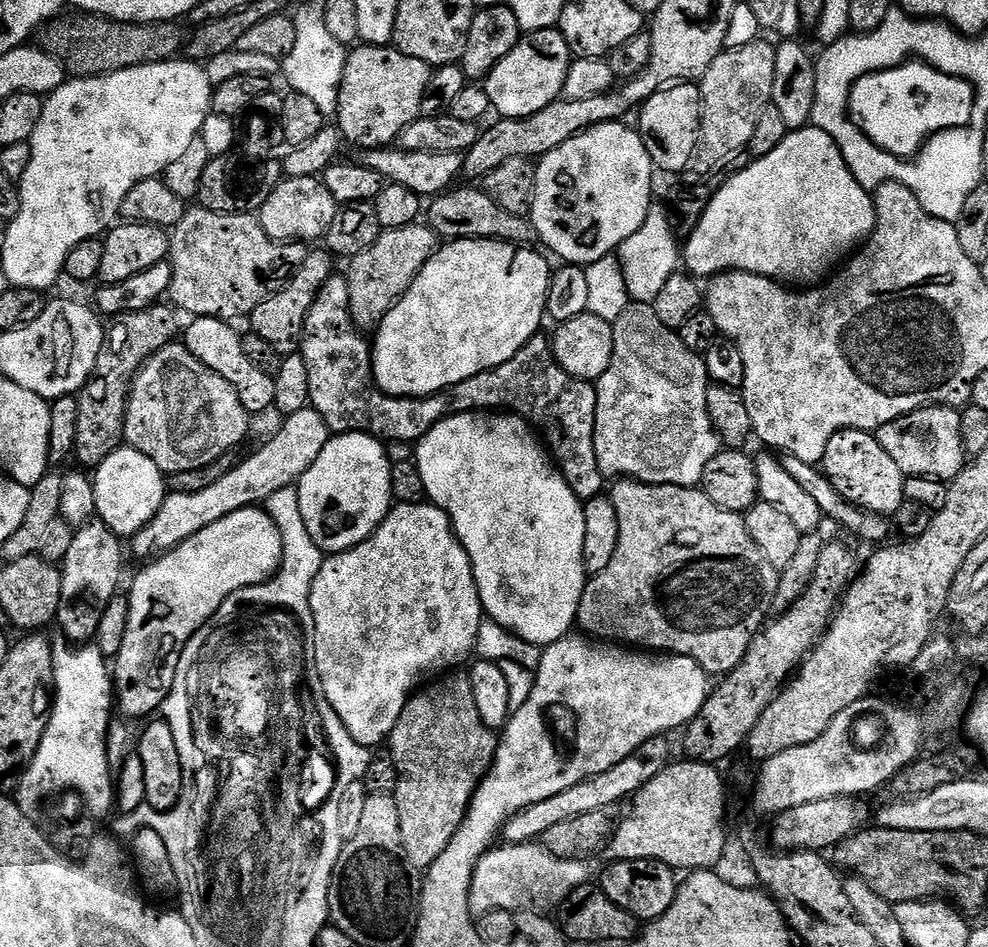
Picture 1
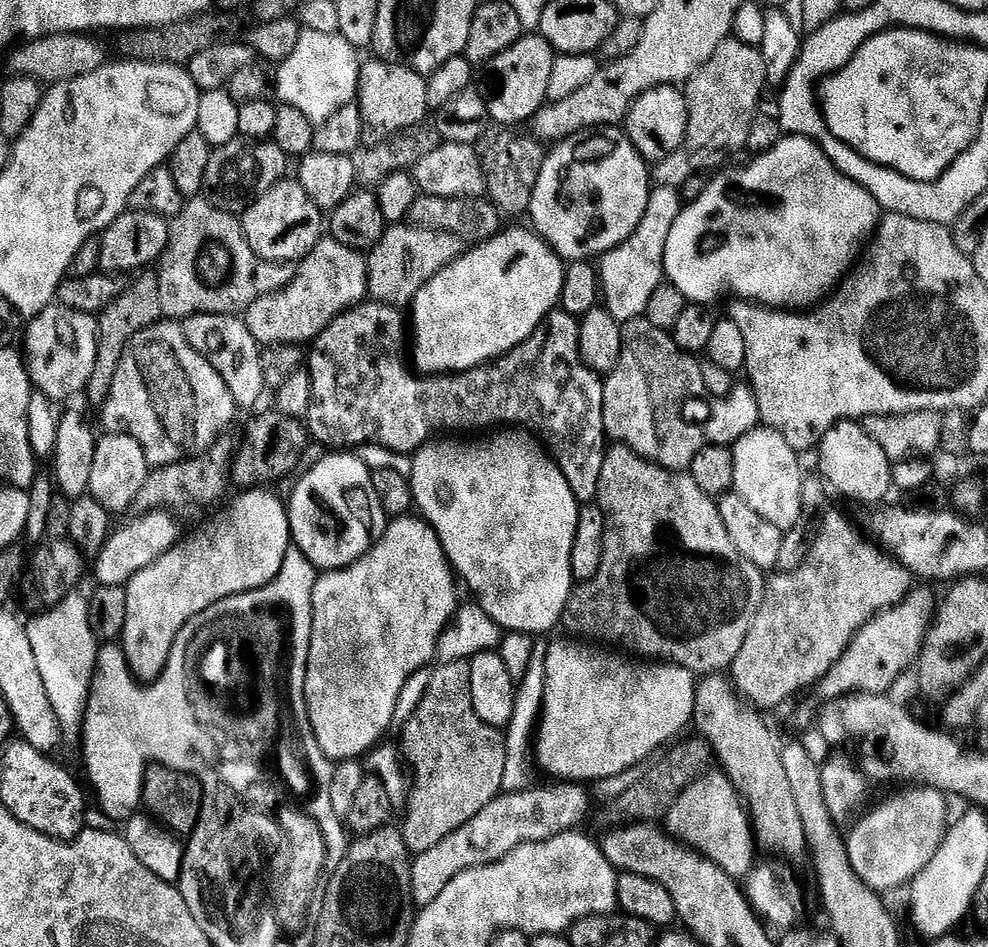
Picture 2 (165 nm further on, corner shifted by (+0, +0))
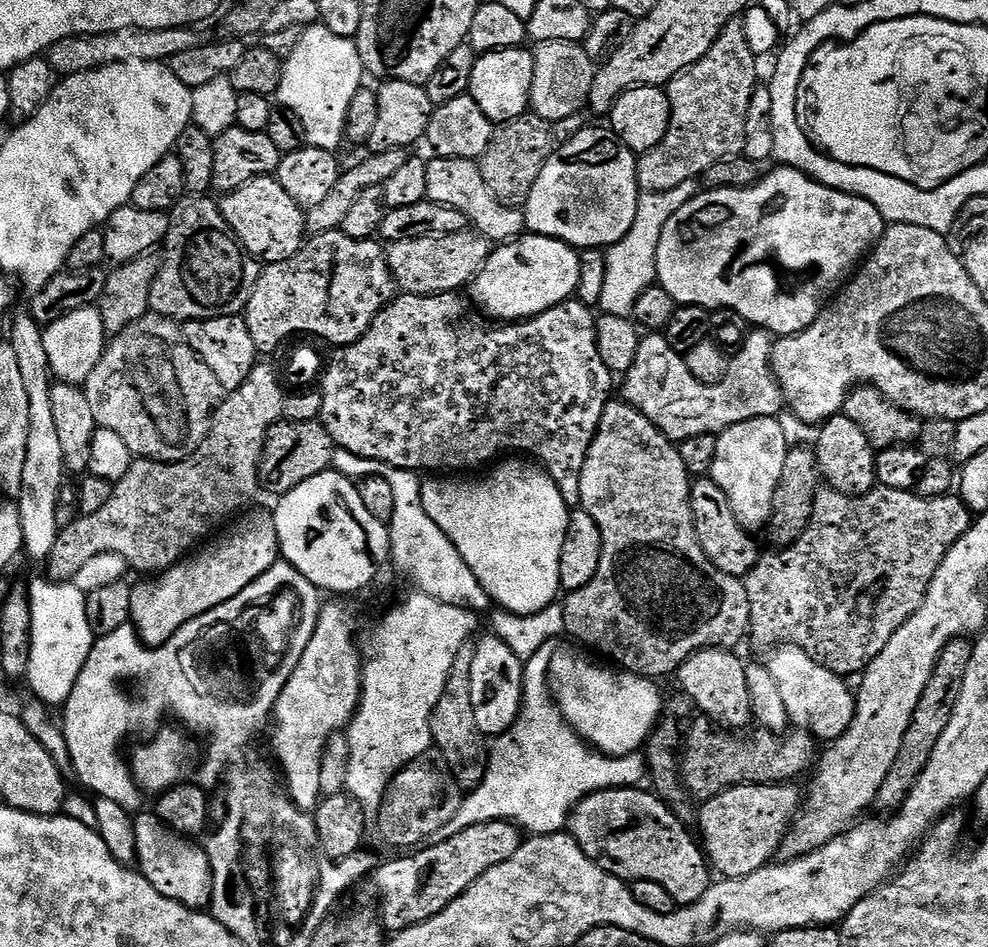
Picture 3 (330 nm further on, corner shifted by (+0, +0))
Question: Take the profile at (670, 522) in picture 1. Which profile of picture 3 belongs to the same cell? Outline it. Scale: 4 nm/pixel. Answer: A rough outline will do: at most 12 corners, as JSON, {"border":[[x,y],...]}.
{"border":[[609,399],[582,466],[598,574],[564,630],[619,667],[735,649],[679,447]]}

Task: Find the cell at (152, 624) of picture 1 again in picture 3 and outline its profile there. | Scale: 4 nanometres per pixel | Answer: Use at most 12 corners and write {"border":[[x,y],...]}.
{"border":[[251,512],[173,568],[132,584],[146,647],[241,593],[280,556]]}

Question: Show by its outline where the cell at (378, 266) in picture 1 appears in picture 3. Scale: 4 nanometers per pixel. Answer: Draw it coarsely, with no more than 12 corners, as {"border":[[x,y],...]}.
{"border":[[475,230],[388,244],[399,291],[467,289],[488,261]]}

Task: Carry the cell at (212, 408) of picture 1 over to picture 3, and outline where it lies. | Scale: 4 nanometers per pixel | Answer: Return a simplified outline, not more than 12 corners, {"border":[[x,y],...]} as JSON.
{"border":[[149,314],[82,384],[133,457],[184,460],[225,395],[183,327]]}

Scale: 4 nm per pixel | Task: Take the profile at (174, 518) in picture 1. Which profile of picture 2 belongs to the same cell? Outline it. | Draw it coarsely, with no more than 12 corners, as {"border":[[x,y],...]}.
{"border":[[167,510],[140,512],[95,557],[97,585],[127,585],[182,539]]}

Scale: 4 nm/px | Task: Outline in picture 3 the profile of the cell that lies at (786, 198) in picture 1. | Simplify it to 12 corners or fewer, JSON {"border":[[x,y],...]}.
{"border":[[776,166],[666,222],[656,279],[773,337],[816,321],[886,227]]}

